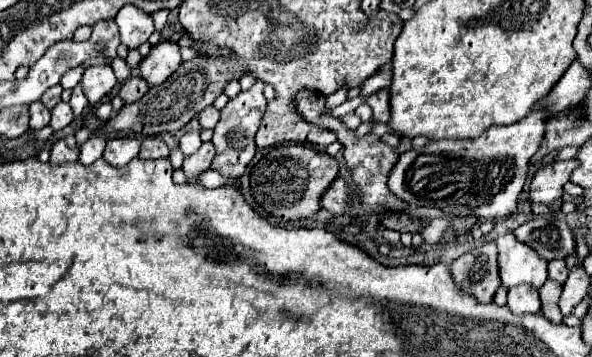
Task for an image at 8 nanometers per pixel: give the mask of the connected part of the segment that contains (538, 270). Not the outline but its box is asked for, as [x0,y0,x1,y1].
[495,234,547,288]

